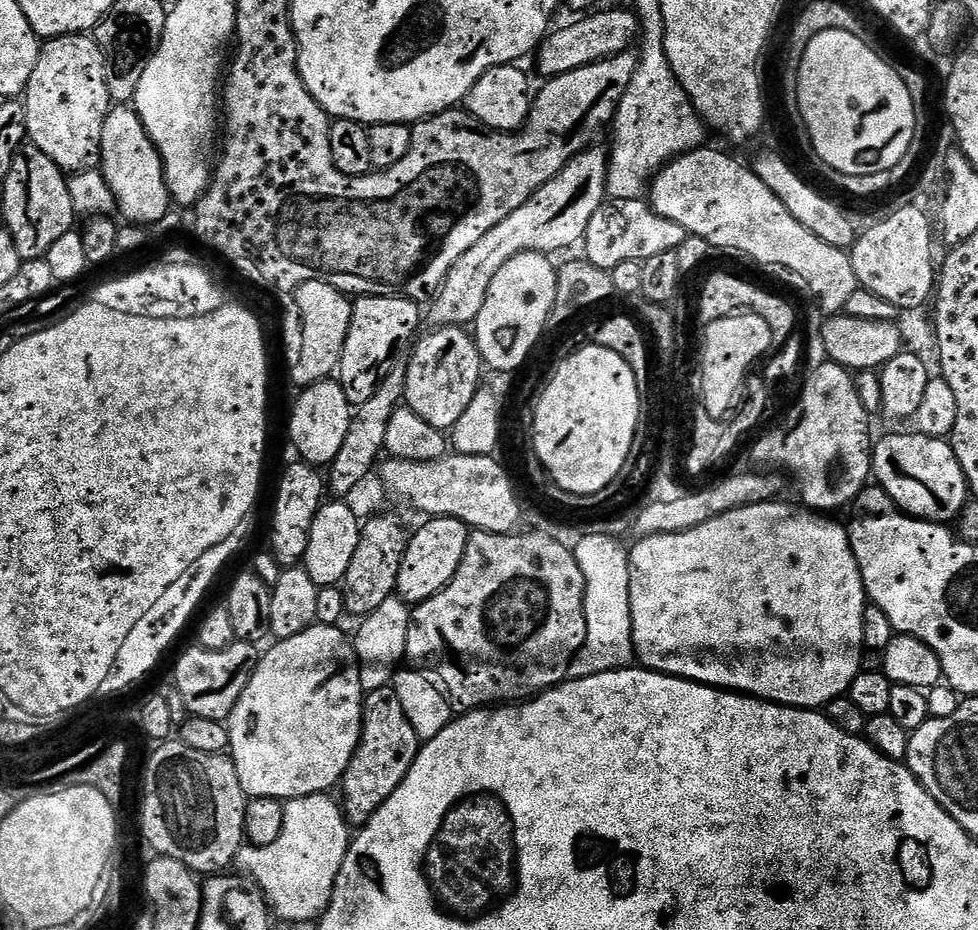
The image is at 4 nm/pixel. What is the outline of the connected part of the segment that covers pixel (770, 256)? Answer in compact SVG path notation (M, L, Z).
M701 146L660 169L650 185L650 203L662 218L678 222L689 236L704 238L713 249L729 248L760 264L793 272L812 291L824 314L843 313L850 294L858 287L852 257L845 249L822 242L810 234L786 206L756 177L755 171L739 164L716 148Z

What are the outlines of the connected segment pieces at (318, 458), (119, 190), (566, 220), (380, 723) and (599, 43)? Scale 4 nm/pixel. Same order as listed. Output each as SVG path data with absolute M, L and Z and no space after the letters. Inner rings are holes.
M332 378L303 389L299 395L292 408L292 417L288 420L288 436L300 455L297 457L313 466L331 465L338 450L342 450L342 442L346 442L354 405L346 398L344 387Z
M116 106L109 111L102 126L98 168L112 187L112 193L116 195L119 215L124 215L125 221L133 225L156 226L170 211L164 163L160 160L158 150L152 145L152 139L148 137L148 131L140 121L135 107Z
M593 146L578 153L557 176L550 178L550 182L543 184L525 204L518 206L518 210L514 210L514 214L510 214L505 220L498 222L498 226L494 226L494 230L490 230L490 234L486 234L486 238L481 238L477 244L470 246L470 250L466 250L466 254L462 254L462 258L458 258L458 262L454 262L439 294L431 301L432 309L429 312L427 309L426 312L427 323L429 320L432 323L430 325L436 328L471 325L482 310L482 302L486 302L486 294L490 290L490 282L494 282L494 274L498 274L498 270L502 270L502 266L506 266L506 262L510 262L510 258L523 252L553 254L552 252L560 252L563 248L572 248L575 244L577 247L584 239L586 226L590 226L590 218L594 218L594 210L598 210L598 206L606 199L608 157L609 153L605 149L603 152L600 146Z
M391 686L365 695L360 741L346 766L344 778L338 785L339 791L344 791L344 818L353 829L359 830L368 824L370 818L374 818L374 814L386 802L386 798L390 798L390 794L402 786L421 747L422 741L418 734L414 734L414 726L410 726L410 718L406 718L406 710L402 710L402 702Z
M612 8L609 12L593 11L584 14L581 20L568 24L565 28L549 31L544 37L539 48L534 53L536 68L544 75L544 78L561 76L570 70L578 70L587 64L593 64L599 60L611 60L620 52L629 51L632 43L637 43L642 32L642 24L636 21L637 13L628 8Z

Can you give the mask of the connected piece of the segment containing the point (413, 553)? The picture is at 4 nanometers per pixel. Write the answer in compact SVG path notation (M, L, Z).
M434 516L423 521L417 532L408 538L408 545L398 570L395 595L409 606L415 606L434 598L454 578L462 558L466 554L470 529L458 518Z

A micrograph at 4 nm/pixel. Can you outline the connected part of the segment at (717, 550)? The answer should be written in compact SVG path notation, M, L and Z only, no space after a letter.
M769 502L766 504L747 504L744 508L730 510L710 522L706 522L697 528L691 528L678 534L662 534L661 536L645 536L637 539L636 545L630 548L630 610L632 611L632 646L634 656L643 667L654 671L662 672L669 676L681 676L683 680L694 680L698 684L707 684L721 690L731 690L737 694L751 696L758 700L766 700L773 704L783 704L790 708L807 708L809 710L823 709L834 698L845 695L848 687L854 682L854 678L862 671L860 657L864 655L864 639L862 638L862 618L866 607L866 593L864 583L860 577L860 567L852 553L852 544L848 540L848 533L845 525L835 524L832 518L824 514L817 514L812 510L805 510L803 507L791 508L788 504L781 502Z

